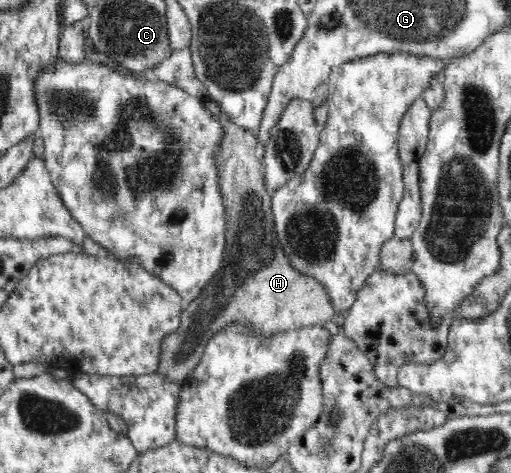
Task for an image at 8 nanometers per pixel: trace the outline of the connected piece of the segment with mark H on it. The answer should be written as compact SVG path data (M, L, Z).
M209 96L201 98L201 103L222 127L222 137L212 159L224 204L226 247L221 271L201 297L184 307L181 327L161 346L163 352L157 373L182 382L188 382L201 360L205 343L225 324L244 322L254 326L259 334L271 336L279 330L325 325L336 314L328 287L316 276L308 276L294 268L285 247L279 242L271 193L261 176L263 162L256 157L253 130L231 121L221 105Z

